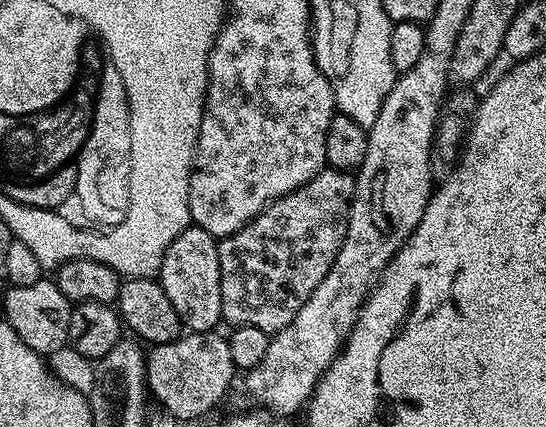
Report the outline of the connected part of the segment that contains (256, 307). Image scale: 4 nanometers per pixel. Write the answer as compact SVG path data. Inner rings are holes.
M323 169L290 195L267 204L249 226L218 242L221 317L230 328L255 325L255 329L276 333L291 325L339 253L354 182L349 171Z

